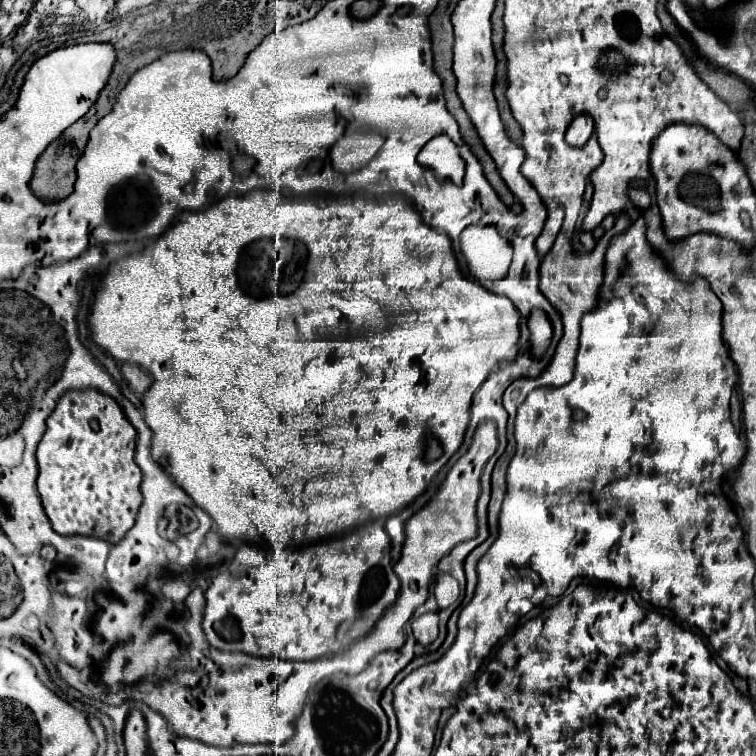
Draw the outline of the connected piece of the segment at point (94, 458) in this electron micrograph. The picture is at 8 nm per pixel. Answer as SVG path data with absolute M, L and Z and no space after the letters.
M95 389L65 393L47 419L47 431L37 447L39 477L37 487L43 499L45 513L53 529L61 535L89 535L99 537L111 545L121 541L133 527L135 515L141 505L141 471L133 461L135 429L127 421L121 407L109 395Z

